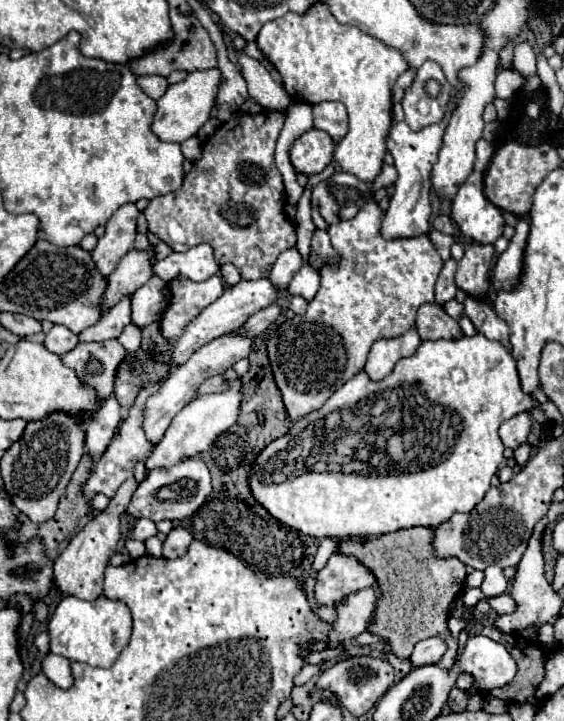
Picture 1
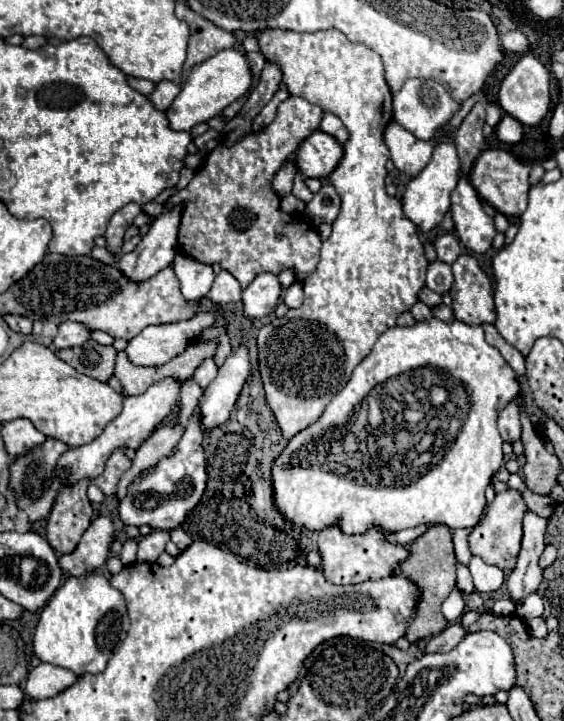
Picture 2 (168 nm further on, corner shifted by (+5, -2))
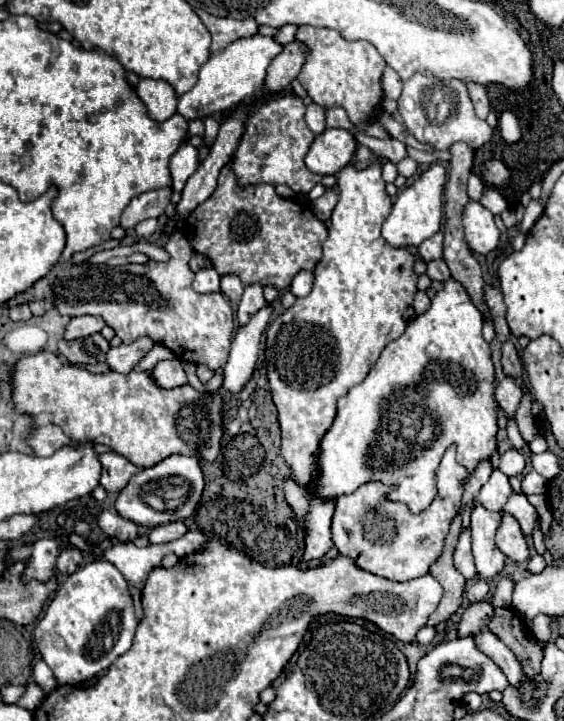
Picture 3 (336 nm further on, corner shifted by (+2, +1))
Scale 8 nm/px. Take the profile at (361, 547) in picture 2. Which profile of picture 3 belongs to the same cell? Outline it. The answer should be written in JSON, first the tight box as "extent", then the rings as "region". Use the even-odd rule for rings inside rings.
{"extent":[330,446,466,582],"region":[[[450,446],[442,456],[436,474],[438,496],[430,504],[430,508],[426,512],[420,512],[418,516],[410,514],[410,510],[404,504],[386,500],[390,488],[378,482],[364,484],[354,494],[340,496],[336,500],[336,512],[330,528],[336,550],[342,556],[354,560],[358,568],[388,580],[406,582],[416,576],[428,574],[430,564],[442,554],[444,536],[460,504],[464,478],[466,478],[466,468],[456,462],[456,448]]]}

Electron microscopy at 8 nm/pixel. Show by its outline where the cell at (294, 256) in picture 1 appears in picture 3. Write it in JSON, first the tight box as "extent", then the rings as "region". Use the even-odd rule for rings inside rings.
{"extent":[236,284,268,326],"region":[[[262,284],[246,286],[244,288],[244,296],[240,300],[240,306],[238,306],[238,314],[236,314],[240,326],[244,326],[264,306],[268,306],[268,302],[264,298],[264,286]]]}

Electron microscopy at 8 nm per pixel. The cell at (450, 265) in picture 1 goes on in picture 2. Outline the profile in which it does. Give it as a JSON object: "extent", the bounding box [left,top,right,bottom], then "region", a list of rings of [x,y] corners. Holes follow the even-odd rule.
{"extent":[425,261,453,295],"region":[[[435,261],[429,265],[427,269],[427,283],[425,283],[429,289],[433,289],[435,293],[443,295],[451,289],[453,285],[453,273],[451,273],[451,265],[447,263],[441,263],[441,261]]]}

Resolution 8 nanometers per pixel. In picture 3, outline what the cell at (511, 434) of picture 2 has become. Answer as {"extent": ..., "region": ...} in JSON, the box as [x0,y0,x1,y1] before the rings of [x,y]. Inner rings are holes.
{"extent":[496,378,522,420],"region":[[[504,378],[498,384],[498,388],[496,388],[496,400],[498,400],[498,406],[504,410],[504,414],[506,414],[508,420],[512,420],[516,416],[520,398],[522,398],[522,390],[514,384],[514,380]]]}

